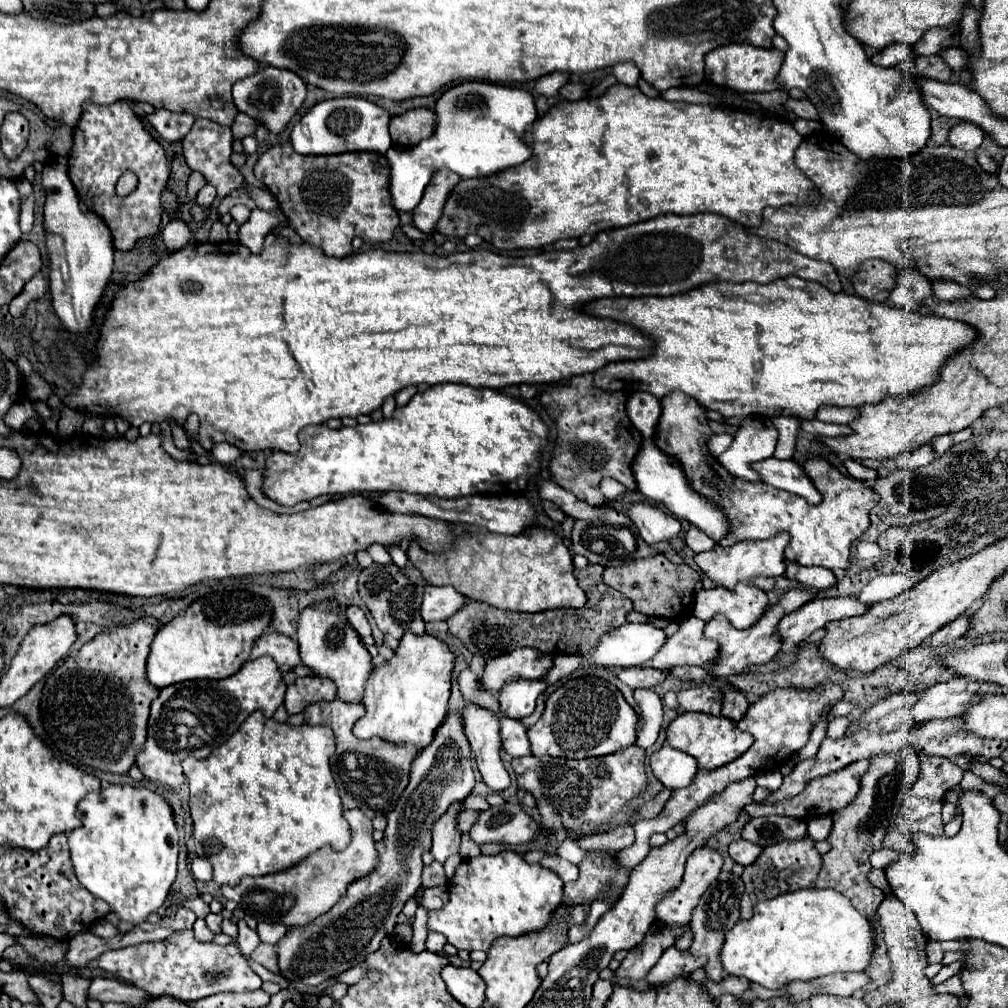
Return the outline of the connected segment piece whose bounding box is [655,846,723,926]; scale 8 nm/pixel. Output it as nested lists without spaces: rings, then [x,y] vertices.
[[[707,846],[697,848],[697,850],[687,858],[683,882],[681,882],[677,888],[673,888],[671,892],[667,892],[667,894],[663,896],[663,900],[657,902],[657,906],[655,906],[655,918],[657,918],[657,922],[661,922],[661,924],[665,924],[665,926],[685,926],[685,924],[689,924],[689,922],[691,922],[691,916],[693,916],[693,910],[699,906],[699,900],[703,898],[705,890],[707,890],[709,884],[719,876],[721,864],[723,864],[723,858],[721,858],[715,850],[711,850],[711,848],[707,848]]]

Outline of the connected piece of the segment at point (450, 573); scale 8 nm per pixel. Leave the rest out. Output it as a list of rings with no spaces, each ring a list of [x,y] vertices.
[[[547,528],[523,532],[523,536],[499,536],[493,532],[473,532],[459,536],[455,548],[443,554],[429,554],[411,542],[407,558],[423,574],[427,584],[453,586],[469,600],[487,602],[501,610],[543,612],[551,608],[581,608],[583,590],[573,576],[573,560],[561,536]]]

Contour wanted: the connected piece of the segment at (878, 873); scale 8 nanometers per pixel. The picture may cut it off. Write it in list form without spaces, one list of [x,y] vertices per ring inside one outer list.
[[[872,868],[871,872],[869,872],[868,874],[868,878],[871,884],[877,886],[878,888],[881,888],[886,896],[891,894],[890,885],[887,882],[885,873],[882,869]]]

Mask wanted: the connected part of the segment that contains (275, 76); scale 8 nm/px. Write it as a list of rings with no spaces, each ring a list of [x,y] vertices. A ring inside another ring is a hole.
[[[261,66],[261,70],[255,76],[243,78],[233,84],[233,102],[237,110],[261,120],[275,134],[285,130],[289,120],[303,104],[305,94],[307,94],[307,84],[299,74],[283,68],[273,68],[273,66]]]

